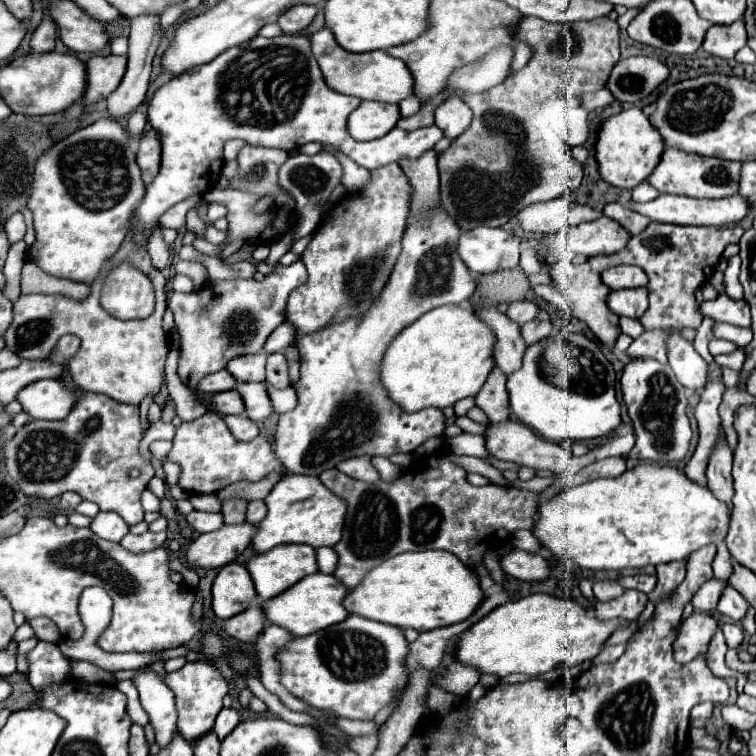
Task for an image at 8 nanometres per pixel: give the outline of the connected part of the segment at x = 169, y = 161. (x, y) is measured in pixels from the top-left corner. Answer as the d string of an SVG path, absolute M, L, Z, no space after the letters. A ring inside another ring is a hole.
M257 35L249 43L241 43L241 47L231 47L229 51L221 53L217 59L213 59L213 63L205 63L193 71L187 71L185 75L173 77L155 91L147 111L149 123L153 125L153 129L161 133L163 157L159 175L153 179L153 183L147 185L147 193L135 211L133 243L141 247L147 241L147 233L151 231L151 227L169 207L195 193L205 193L211 185L211 177L213 185L217 185L223 167L223 143L227 139L239 137L243 141L251 141L253 145L277 147L283 151L299 151L297 147L317 141L321 145L331 145L339 149L361 167L375 171L389 163L399 163L401 159L419 159L425 151L431 151L435 143L443 137L443 131L437 125L423 127L417 131L405 131L396 126L379 139L353 141L353 137L347 131L347 117L353 109L357 109L357 105L357 97L341 95L325 83L323 73L311 53L311 43L307 35L279 35L273 39Z

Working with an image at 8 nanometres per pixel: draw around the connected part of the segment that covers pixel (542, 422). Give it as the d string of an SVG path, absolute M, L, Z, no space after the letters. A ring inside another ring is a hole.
M557 331L553 333L549 339L543 339L541 343L533 343L527 347L525 355L523 355L523 365L519 371L513 371L509 375L509 381L507 381L507 391L509 391L509 407L513 411L513 415L525 423L527 427L531 427L533 431L537 431L541 437L545 437L547 441L565 441L565 439L591 439L591 437L599 437L599 435L605 435L609 431L613 431L619 423L621 423L621 407L619 407L619 401L615 399L615 371L613 371L613 365L609 363L609 359L601 353L601 347L595 339L589 339L585 337L583 333L569 333L565 335L563 331Z

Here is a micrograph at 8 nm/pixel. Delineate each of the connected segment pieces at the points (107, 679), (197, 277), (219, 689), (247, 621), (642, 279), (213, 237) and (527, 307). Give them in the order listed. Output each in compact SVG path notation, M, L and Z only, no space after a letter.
M71 661L71 665L73 665L75 679L83 679L87 683L111 683L113 681L113 675L109 671L103 671L89 661Z
M179 259L179 261L175 263L175 271L181 273L181 275L187 275L187 277L193 281L195 291L201 291L201 287L203 287L205 283L209 283L207 269L205 269L205 265L203 265L201 261L183 261L183 259Z
M207 659L195 661L195 663L185 663L179 671L167 673L165 675L167 687L175 693L177 699L177 711L179 711L179 721L177 727L183 733L187 741L193 741L207 731L213 729L217 713L223 709L223 697L227 695L227 681L219 673L215 665L211 665Z
M255 601L243 613L227 619L225 631L227 631L227 635L231 635L237 641L253 645L253 639L257 639L257 635L261 635L265 625L267 623L265 623L265 615L261 615L261 603Z
M617 265L607 269L603 275L603 283L611 289L625 289L625 287L643 287L647 285L647 275L637 265Z
M207 225L205 235L203 235L203 239L207 239L209 243L215 243L215 245L223 243L223 241L225 241L225 237L227 237L227 233L225 233L225 231L217 231L213 225Z
M513 301L513 303L509 303L507 317L513 319L515 323L523 325L523 323L535 319L537 311L539 311L539 307L533 301Z

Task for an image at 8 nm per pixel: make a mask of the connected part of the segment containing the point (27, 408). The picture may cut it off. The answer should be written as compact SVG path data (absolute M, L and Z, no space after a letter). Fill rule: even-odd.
M39 379L17 393L17 401L27 415L47 421L65 419L65 415L73 409L73 399L73 393L57 379Z

